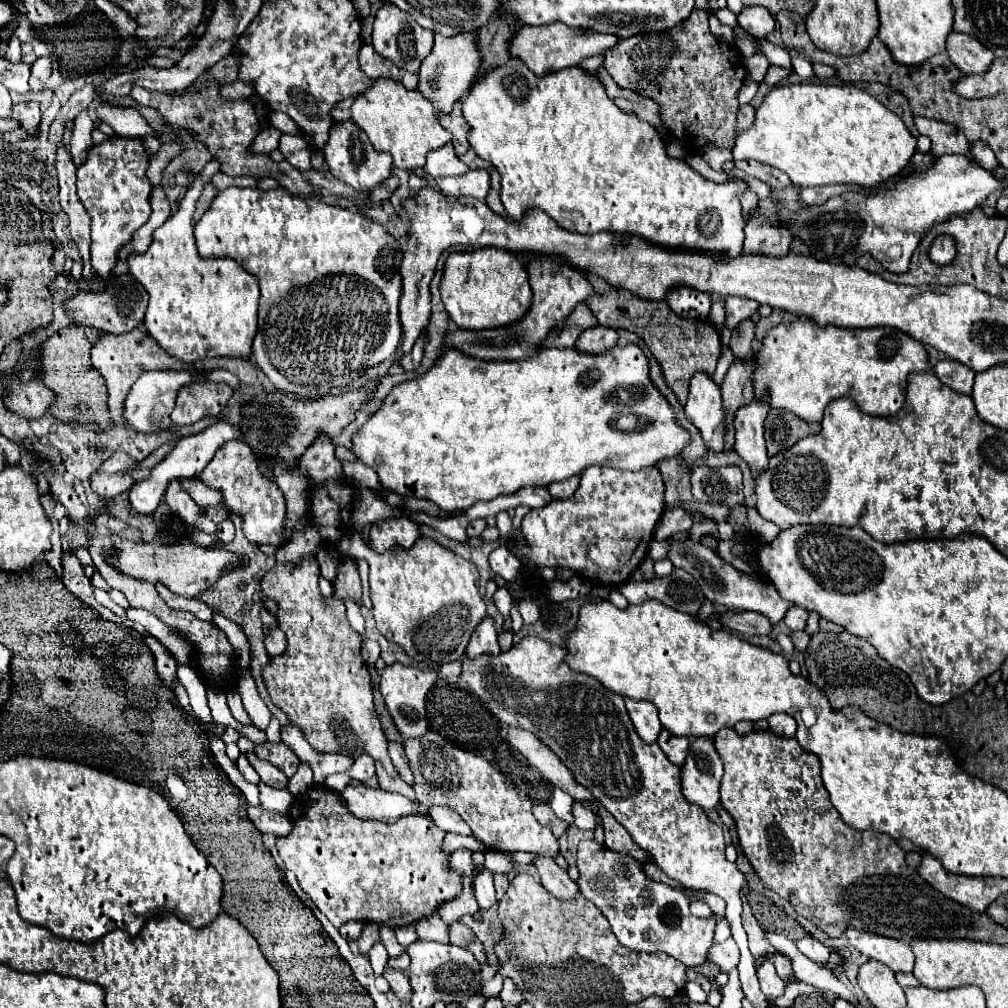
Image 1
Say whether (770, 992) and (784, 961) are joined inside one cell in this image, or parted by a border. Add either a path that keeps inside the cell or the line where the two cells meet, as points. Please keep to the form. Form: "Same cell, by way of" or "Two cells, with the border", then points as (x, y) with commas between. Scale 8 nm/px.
Two cells, with the border (756, 969), (759, 969), (765, 962), (772, 962), (775, 965), (777, 974), (784, 981)

